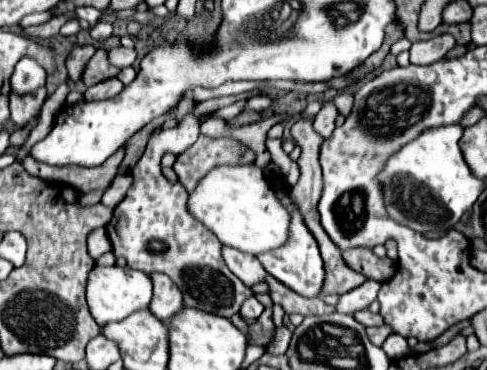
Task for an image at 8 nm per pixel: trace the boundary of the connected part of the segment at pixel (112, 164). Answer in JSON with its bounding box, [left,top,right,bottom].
[23,149,123,193]

